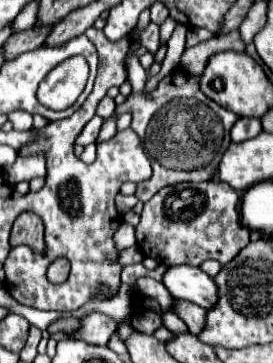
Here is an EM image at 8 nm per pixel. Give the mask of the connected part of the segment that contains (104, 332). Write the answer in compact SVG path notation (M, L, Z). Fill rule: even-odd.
M88 313L88 315L84 315L80 319L80 327L76 331L72 331L72 333L60 331L58 335L50 335L50 337L54 341L60 341L60 339L82 339L86 343L106 345L116 327L118 327L116 321L110 319L104 313Z

